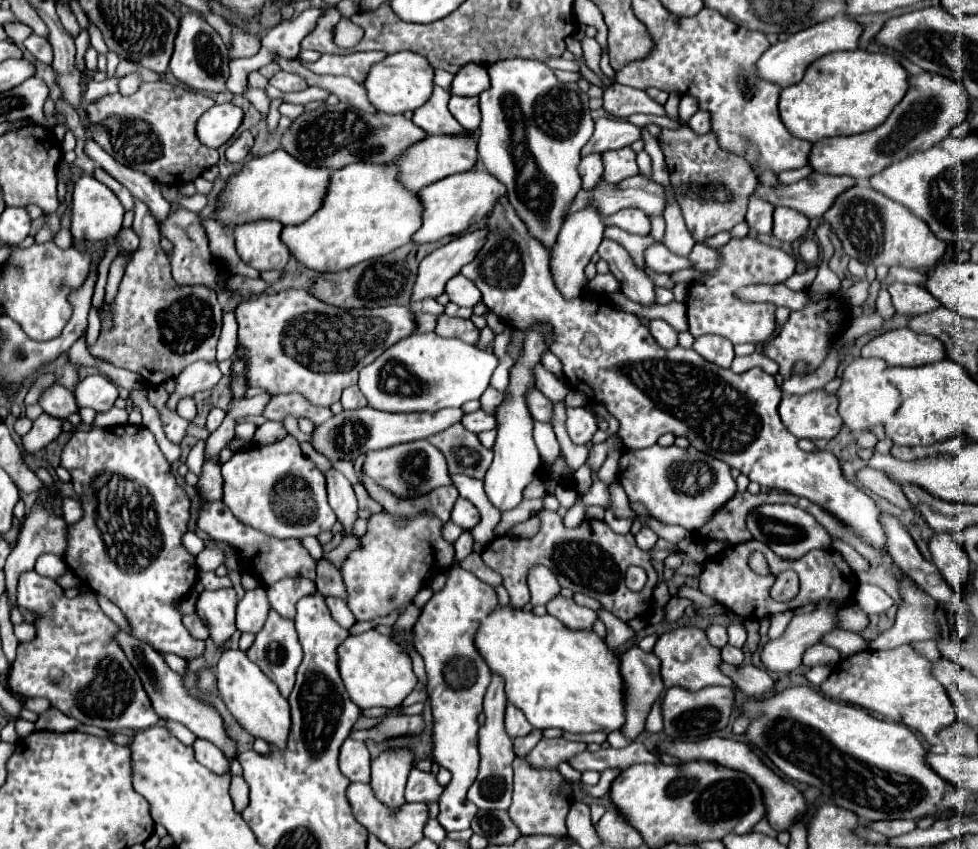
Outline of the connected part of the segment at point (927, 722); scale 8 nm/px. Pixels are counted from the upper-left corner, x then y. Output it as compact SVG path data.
M908 645L886 651L864 649L842 659L830 677L820 685L820 691L834 701L838 699L842 703L852 703L866 711L878 713L888 721L908 725L910 729L920 731L930 745L938 745L940 731L950 727L956 719L952 699L944 691L944 685L934 677L932 663Z

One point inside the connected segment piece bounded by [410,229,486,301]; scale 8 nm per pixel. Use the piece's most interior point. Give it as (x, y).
(436, 268)

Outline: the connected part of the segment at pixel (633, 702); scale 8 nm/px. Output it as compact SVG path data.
M630 647L620 659L622 675L626 677L626 703L630 703L622 733L634 739L644 731L646 715L650 713L656 697L664 691L660 659L654 653L644 653L640 647Z

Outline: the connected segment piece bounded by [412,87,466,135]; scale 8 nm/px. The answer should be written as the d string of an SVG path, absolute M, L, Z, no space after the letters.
M434 87L430 101L414 111L414 125L424 129L428 135L464 135L462 125L448 111L450 93L442 87Z

